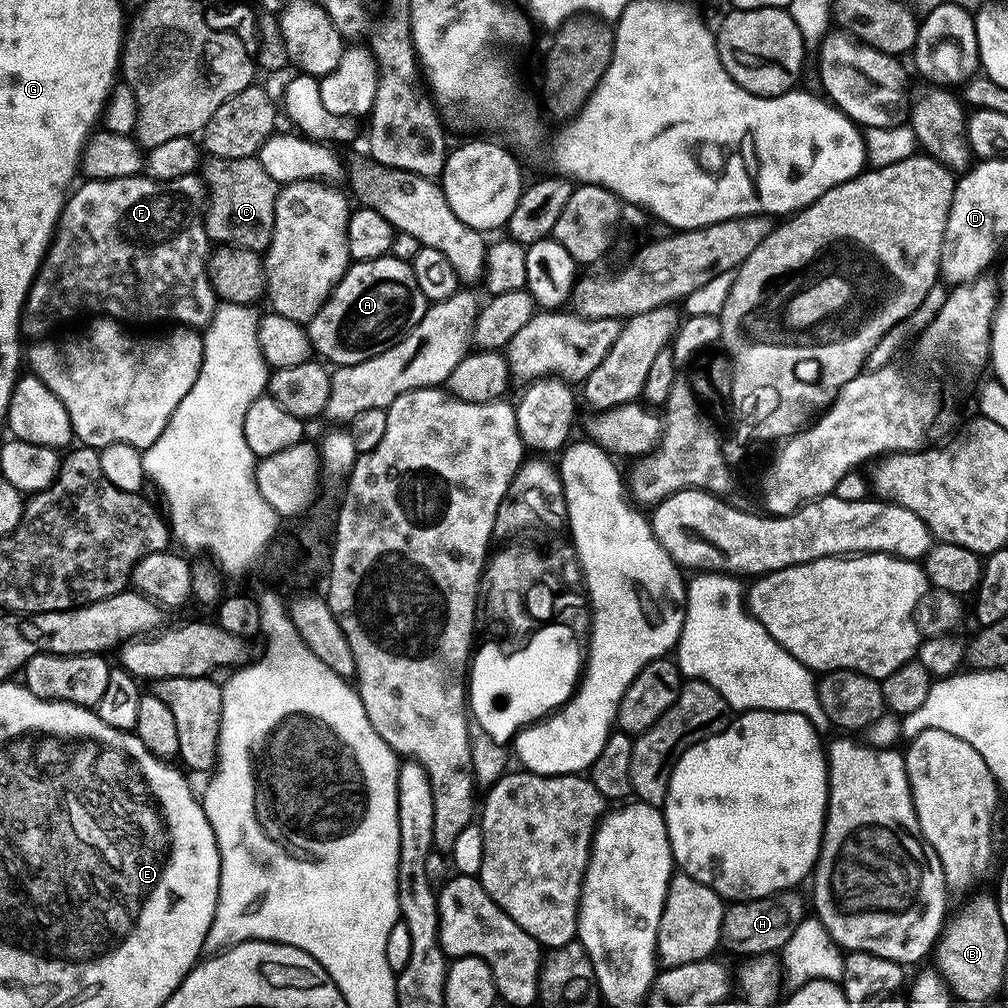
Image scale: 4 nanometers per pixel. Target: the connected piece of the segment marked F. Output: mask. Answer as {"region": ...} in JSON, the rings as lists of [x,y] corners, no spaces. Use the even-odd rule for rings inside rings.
{"region":[[[141,174],[138,176],[127,176],[126,178],[118,178],[117,180],[90,180],[85,179],[83,181],[84,185],[80,189],[77,187],[75,191],[71,193],[64,206],[64,213],[60,216],[60,223],[56,231],[56,235],[53,237],[52,243],[48,247],[48,253],[44,256],[43,263],[40,264],[40,273],[37,274],[35,282],[32,284],[31,290],[28,292],[28,301],[24,304],[24,312],[20,316],[20,330],[25,337],[29,336],[29,341],[40,342],[48,336],[56,327],[59,326],[63,320],[72,320],[75,316],[88,316],[88,317],[104,317],[111,318],[117,322],[129,322],[128,320],[133,320],[136,324],[156,324],[159,320],[177,320],[177,325],[187,326],[192,330],[204,330],[207,329],[208,324],[211,323],[212,317],[216,315],[216,309],[218,307],[218,297],[216,291],[212,289],[212,279],[208,277],[208,261],[210,259],[210,241],[208,235],[206,234],[206,226],[204,225],[204,217],[206,215],[206,201],[209,199],[210,192],[206,187],[206,184],[199,175],[193,174],[190,176],[183,176],[182,178],[174,178],[173,180],[154,180],[149,178],[147,175]]]}

